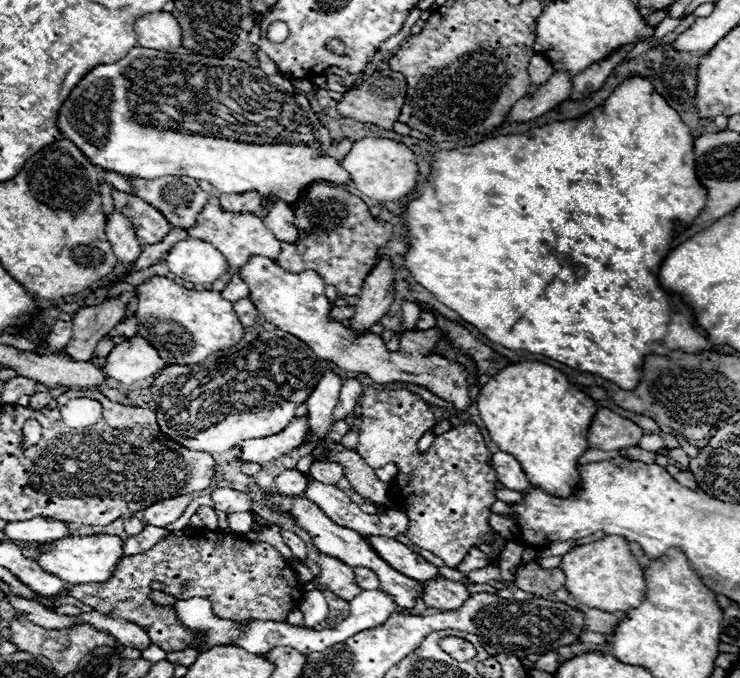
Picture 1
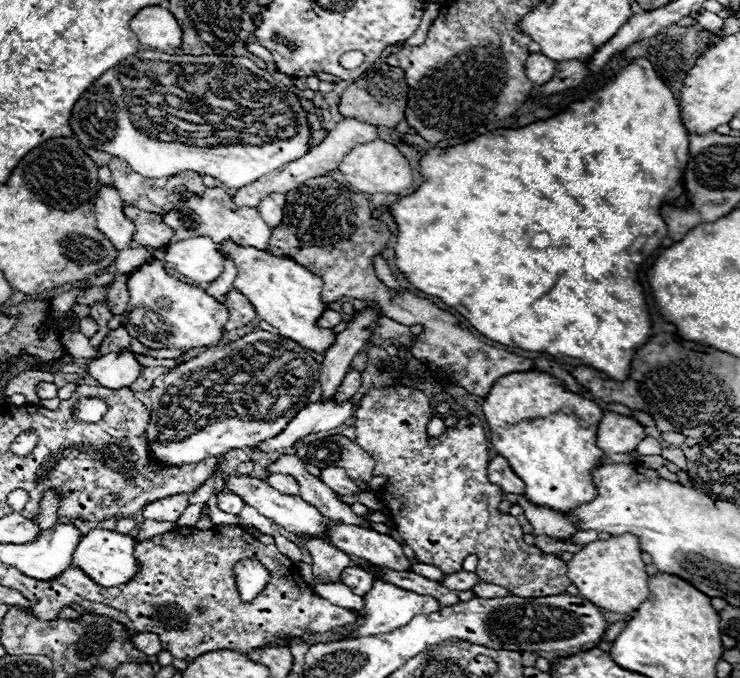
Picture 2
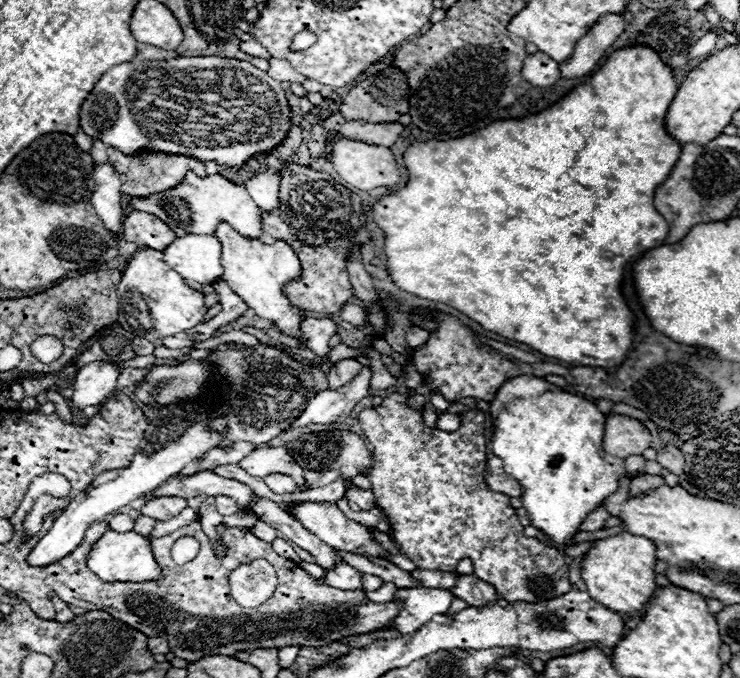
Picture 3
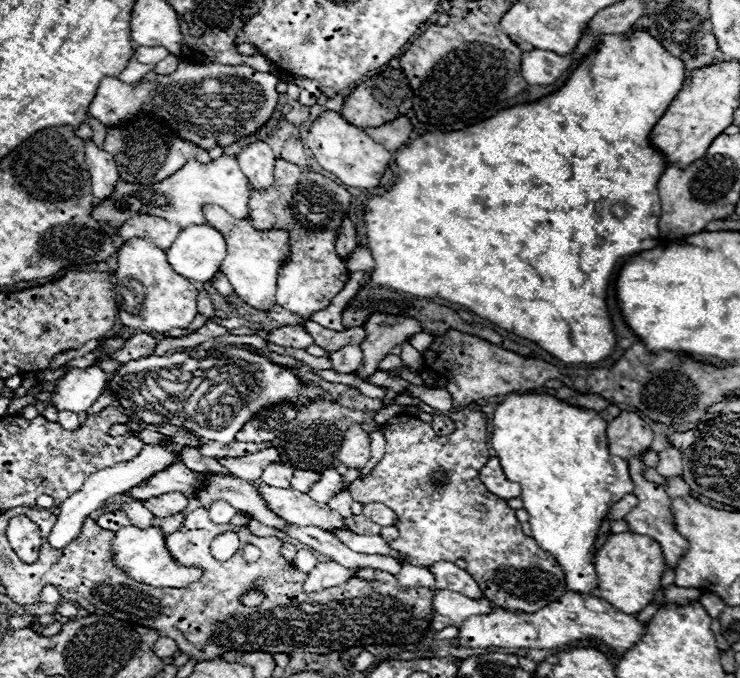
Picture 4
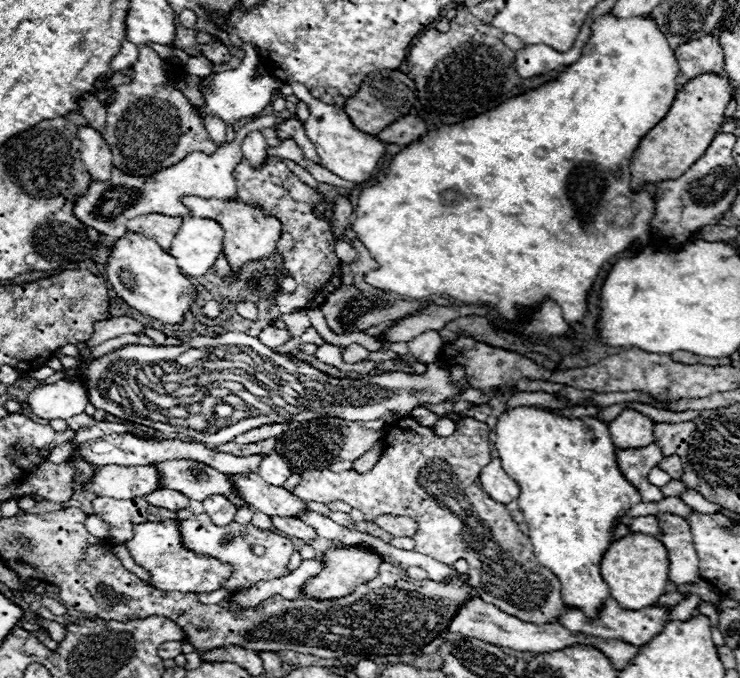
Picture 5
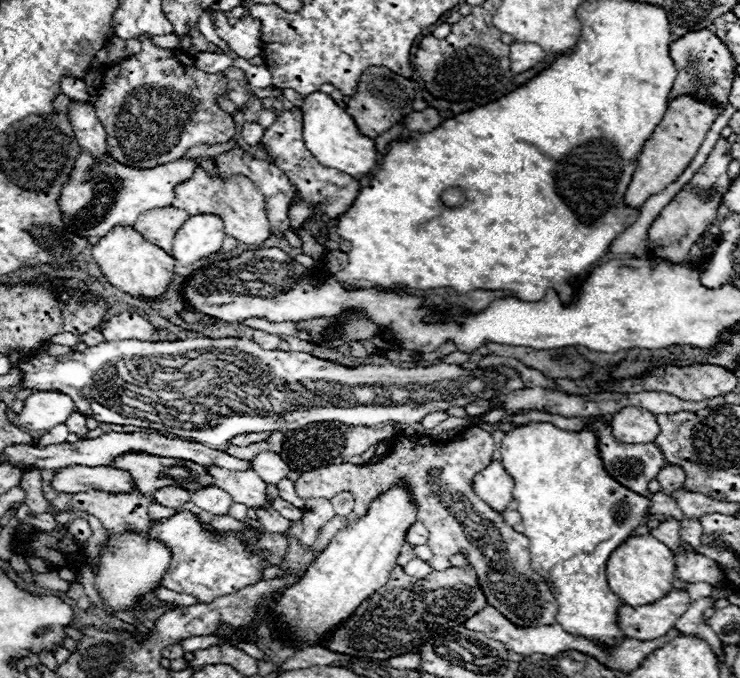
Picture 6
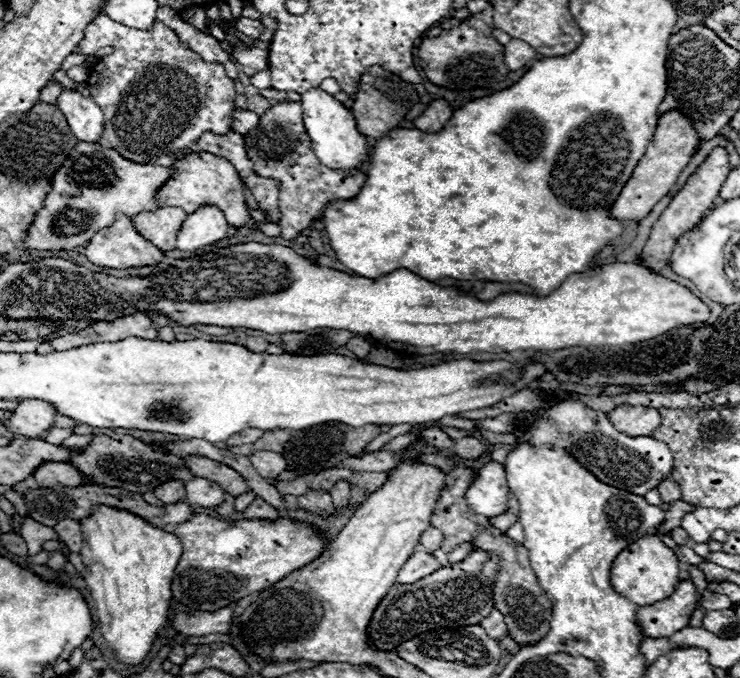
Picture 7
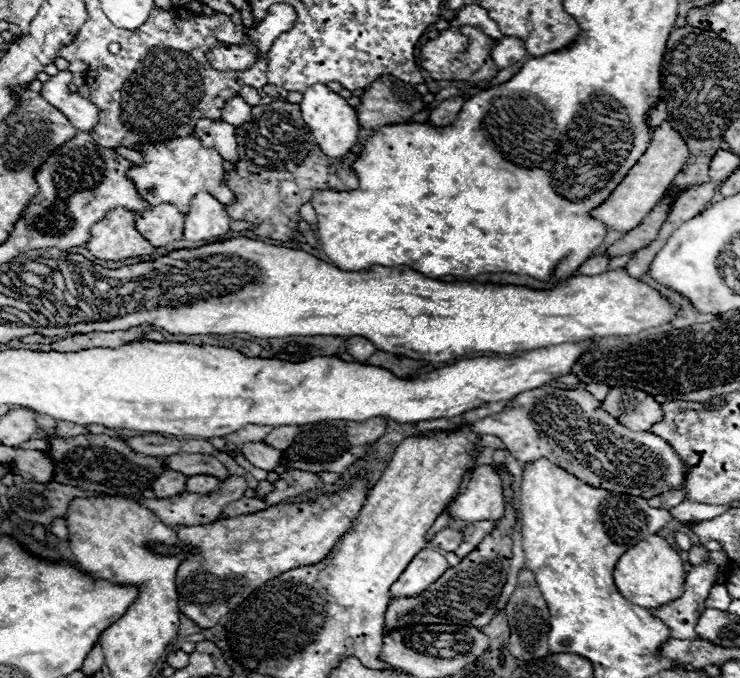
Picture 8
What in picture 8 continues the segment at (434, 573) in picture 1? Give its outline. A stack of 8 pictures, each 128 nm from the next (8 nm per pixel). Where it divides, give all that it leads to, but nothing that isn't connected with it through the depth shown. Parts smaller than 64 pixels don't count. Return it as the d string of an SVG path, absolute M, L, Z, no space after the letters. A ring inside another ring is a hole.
M174 454L166 458L168 468L182 472L184 476L196 476L196 474L208 474L218 480L226 480L230 474L224 468L224 464L208 454Z

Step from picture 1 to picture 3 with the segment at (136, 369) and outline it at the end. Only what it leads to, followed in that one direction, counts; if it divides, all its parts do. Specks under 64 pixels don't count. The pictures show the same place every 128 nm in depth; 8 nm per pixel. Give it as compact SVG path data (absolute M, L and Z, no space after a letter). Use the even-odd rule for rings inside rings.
M90 362L76 374L72 400L78 406L78 414L86 406L96 406L106 400L118 386L120 368L116 362Z

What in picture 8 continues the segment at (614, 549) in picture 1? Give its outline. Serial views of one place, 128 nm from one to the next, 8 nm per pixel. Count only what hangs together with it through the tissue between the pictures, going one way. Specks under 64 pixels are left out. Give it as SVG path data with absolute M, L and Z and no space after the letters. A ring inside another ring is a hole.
M650 536L632 546L620 556L614 568L614 584L618 586L620 594L642 608L658 608L676 600L684 592L684 578L684 562L680 560L678 552L672 550L672 546L660 536Z

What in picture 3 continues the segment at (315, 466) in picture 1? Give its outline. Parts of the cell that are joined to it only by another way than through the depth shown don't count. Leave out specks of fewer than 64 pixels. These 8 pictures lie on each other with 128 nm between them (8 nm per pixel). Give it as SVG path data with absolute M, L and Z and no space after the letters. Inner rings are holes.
M344 480L344 486L346 486L346 498L348 498L350 502L356 502L362 510L376 508L376 500L374 500L374 496L372 496L372 490L356 488L350 480Z

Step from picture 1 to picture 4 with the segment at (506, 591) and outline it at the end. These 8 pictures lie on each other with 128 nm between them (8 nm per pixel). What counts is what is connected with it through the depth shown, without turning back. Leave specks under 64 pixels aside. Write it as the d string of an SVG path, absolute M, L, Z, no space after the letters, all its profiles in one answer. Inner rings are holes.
M436 562L434 566L430 566L430 570L436 576L436 588L446 588L446 590L456 590L458 594L470 596L472 600L480 600L484 598L484 592L480 590L480 586L472 580L472 576L454 566L452 562Z

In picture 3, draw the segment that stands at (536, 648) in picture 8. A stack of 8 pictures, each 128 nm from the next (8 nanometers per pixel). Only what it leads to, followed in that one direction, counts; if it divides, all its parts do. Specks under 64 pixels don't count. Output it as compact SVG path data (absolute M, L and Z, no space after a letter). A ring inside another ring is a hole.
M390 392L384 396L384 402L374 408L366 408L358 414L358 424L362 436L370 442L374 456L372 464L372 492L376 504L388 516L392 526L393 538L402 544L406 556L424 570L452 572L452 564L458 564L462 558L474 562L474 576L484 582L490 582L500 598L508 602L524 600L538 602L538 598L556 598L572 590L568 580L566 556L548 548L536 538L526 538L522 534L524 526L518 522L516 510L510 506L508 496L488 490L484 482L486 470L486 440L484 440L484 414L480 410L459 413L461 426L456 432L442 432L438 428L424 428L424 410L414 410L408 406L410 392Z

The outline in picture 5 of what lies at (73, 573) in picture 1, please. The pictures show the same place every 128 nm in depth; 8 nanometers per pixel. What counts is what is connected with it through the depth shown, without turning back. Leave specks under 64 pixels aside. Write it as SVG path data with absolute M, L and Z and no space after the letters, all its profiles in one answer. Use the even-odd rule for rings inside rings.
M164 520L164 522L144 522L136 524L136 532L132 540L126 540L124 546L128 548L132 560L142 566L150 574L150 582L158 590L176 590L176 592L214 592L222 586L222 582L230 576L232 568L222 564L214 558L196 556L186 550L180 542L178 522Z

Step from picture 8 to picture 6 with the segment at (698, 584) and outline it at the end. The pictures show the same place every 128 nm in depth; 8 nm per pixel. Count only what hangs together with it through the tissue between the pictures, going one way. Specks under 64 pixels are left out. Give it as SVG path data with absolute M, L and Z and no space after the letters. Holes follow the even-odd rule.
M672 590L662 600L646 606L618 608L618 628L624 636L636 640L654 640L668 634L676 620L686 612L690 598L682 590Z

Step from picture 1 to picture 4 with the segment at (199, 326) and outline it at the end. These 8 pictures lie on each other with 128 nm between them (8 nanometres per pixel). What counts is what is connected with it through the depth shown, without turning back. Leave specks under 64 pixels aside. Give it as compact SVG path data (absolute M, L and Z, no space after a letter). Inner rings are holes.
M132 238L124 242L118 252L118 270L116 270L116 300L120 306L120 322L128 328L140 332L168 332L174 328L188 328L198 314L196 296L198 290L190 280L176 274L164 250L156 248L150 240Z

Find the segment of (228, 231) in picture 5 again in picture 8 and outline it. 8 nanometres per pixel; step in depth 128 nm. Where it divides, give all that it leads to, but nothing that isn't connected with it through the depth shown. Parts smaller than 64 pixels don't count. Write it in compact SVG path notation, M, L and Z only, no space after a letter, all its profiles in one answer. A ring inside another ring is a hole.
M196 136L188 138L176 138L168 142L158 142L158 144L148 144L142 150L144 154L144 164L136 166L130 170L130 178L134 180L140 196L156 206L162 202L170 202L180 208L180 212L188 212L192 196L196 192L208 192L220 200L220 204L234 204L236 196L224 182L224 158L212 150L204 148Z

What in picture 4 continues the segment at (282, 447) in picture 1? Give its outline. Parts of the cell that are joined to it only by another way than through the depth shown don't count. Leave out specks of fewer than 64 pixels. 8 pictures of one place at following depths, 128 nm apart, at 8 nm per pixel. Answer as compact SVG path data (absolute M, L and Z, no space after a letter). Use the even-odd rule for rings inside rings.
M344 220L342 222L342 226L340 226L340 236L338 236L338 244L336 244L336 252L342 256L342 260L350 254L350 252L354 252L354 248L358 246L358 242L356 242L356 228L354 228L354 224L350 222L350 220ZM374 312L364 324L366 338L360 344L364 352L364 362L356 370L356 378L366 380L372 376L380 364L380 360L396 346L408 340L412 334L422 332L422 326L414 318L388 316L384 312Z

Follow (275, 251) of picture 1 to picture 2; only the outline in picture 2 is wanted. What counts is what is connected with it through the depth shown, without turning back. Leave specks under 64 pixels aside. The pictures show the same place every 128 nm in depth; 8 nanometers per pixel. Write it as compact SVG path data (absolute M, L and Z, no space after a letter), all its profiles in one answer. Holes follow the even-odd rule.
M208 188L202 198L190 196L184 204L180 204L176 210L168 212L162 218L174 230L174 240L184 240L184 238L192 238L192 236L210 236L218 244L220 252L222 252L222 244L226 240L232 240L242 246L268 250L268 242L272 236L272 230L266 226L266 222L262 220L260 212L256 208L236 206L232 202L230 194L226 194L222 188ZM222 252L222 256L224 256L224 272L206 288L206 292L214 298L224 298L232 290L232 282L238 274L236 264L232 264L232 260L228 260L228 254Z

